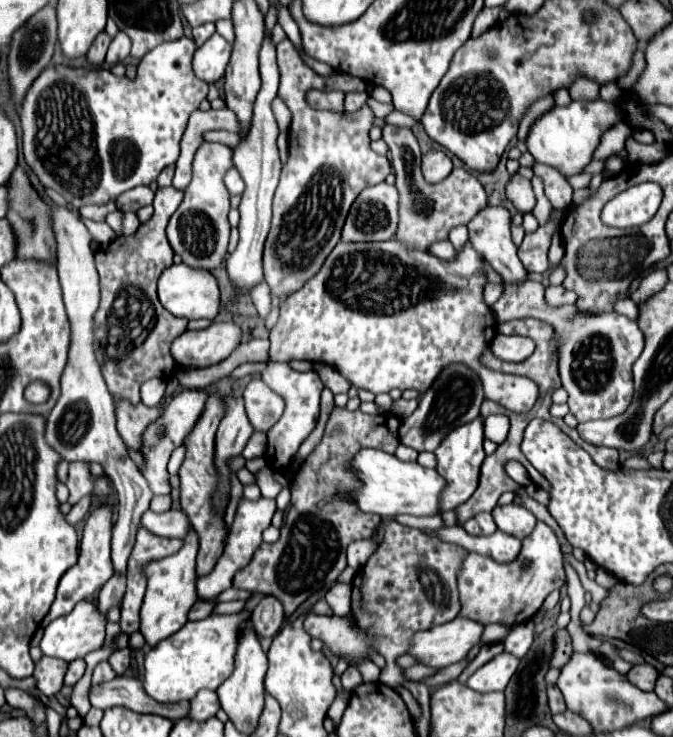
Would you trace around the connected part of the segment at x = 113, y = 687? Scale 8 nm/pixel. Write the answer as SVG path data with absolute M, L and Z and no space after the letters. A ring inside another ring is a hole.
M115 677L113 681L101 683L97 687L91 687L89 699L91 705L97 709L111 709L111 707L129 707L137 713L153 713L167 717L171 721L177 721L181 717L189 715L189 703L157 703L149 695L141 693L141 679L129 679L129 677Z

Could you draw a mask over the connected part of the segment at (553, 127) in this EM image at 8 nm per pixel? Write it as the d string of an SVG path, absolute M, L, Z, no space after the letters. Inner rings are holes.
M601 99L585 103L573 101L569 107L553 107L549 113L545 113L541 119L535 121L527 137L527 149L537 163L551 165L559 169L565 177L579 175L591 163L593 151L597 149L601 135L621 121L623 113L621 107L617 107L615 103L607 103Z

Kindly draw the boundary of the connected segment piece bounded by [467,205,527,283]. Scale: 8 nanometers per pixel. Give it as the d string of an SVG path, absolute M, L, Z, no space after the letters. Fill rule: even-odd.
M487 205L467 223L467 229L469 229L471 245L477 251L481 251L481 255L503 277L505 283L517 283L517 281L523 281L527 277L527 271L517 257L517 247L511 241L511 213L509 213L509 209L505 209L501 205L497 205L497 207Z

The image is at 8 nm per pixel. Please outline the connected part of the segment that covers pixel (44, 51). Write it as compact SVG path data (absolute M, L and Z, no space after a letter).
M47 3L43 9L37 11L37 15L29 17L11 37L9 45L9 85L11 85L11 101L15 107L21 107L21 101L31 87L31 83L39 77L39 73L49 65L53 51L57 43L57 19L55 19L55 7Z

